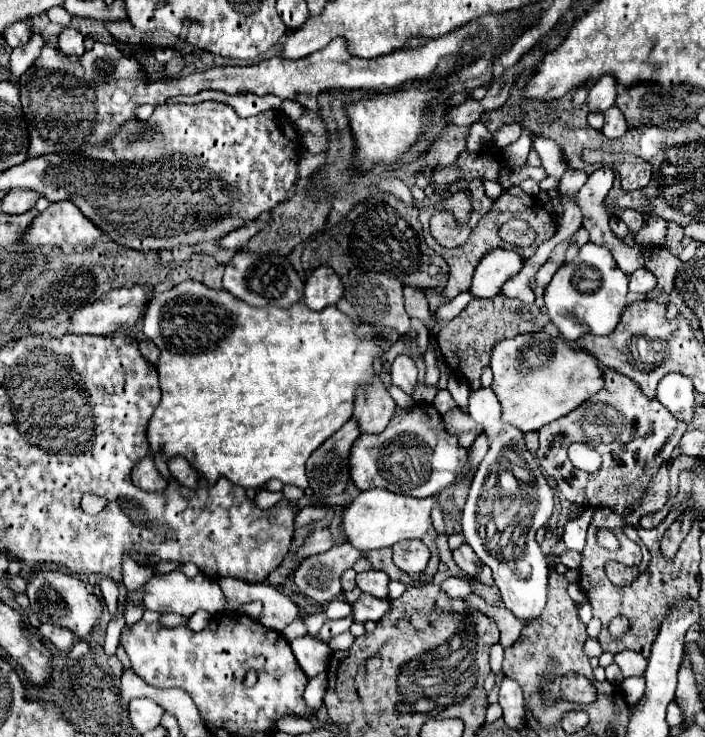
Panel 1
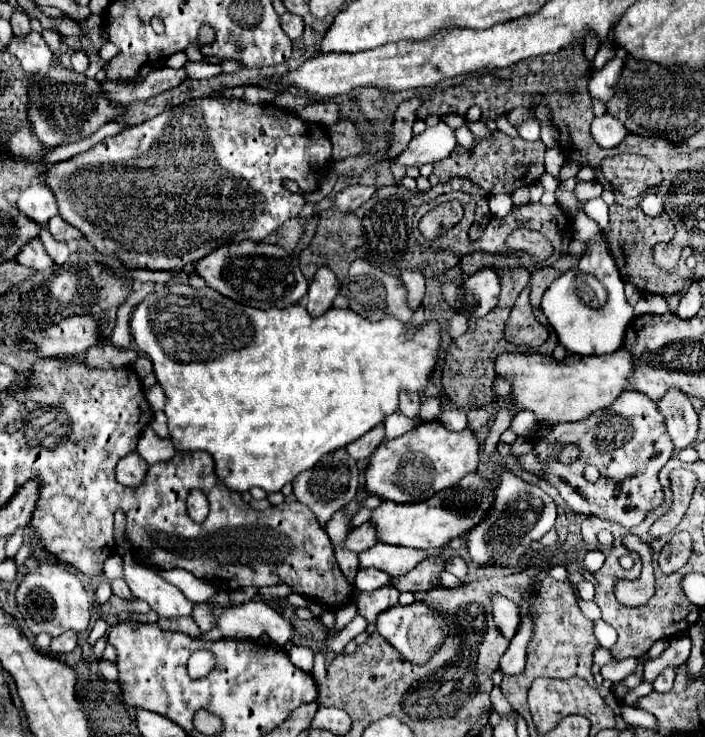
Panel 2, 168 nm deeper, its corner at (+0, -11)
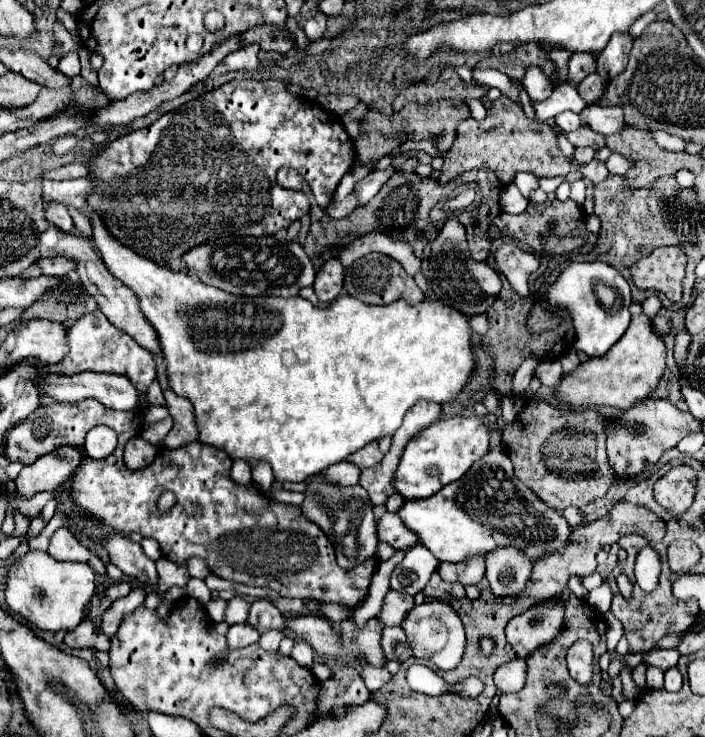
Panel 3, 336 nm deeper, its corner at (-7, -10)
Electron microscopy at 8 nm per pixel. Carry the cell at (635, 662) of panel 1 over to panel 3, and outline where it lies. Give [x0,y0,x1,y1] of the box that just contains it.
[643,649,681,671]

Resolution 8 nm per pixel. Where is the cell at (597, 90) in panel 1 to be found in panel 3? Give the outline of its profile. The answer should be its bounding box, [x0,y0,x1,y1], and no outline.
[597,33,631,79]

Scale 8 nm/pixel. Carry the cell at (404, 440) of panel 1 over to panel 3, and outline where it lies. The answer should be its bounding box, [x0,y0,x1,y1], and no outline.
[393,415,489,499]

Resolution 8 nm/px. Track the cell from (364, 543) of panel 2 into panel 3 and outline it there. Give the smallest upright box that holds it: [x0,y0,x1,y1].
[377,513,415,549]

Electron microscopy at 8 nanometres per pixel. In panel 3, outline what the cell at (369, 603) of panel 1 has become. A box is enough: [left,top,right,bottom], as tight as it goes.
[401,601,465,671]

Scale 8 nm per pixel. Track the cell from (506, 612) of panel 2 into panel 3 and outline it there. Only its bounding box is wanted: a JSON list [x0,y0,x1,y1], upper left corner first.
[505,597,563,659]

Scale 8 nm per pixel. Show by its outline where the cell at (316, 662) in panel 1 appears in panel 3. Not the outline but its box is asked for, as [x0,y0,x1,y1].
[291,641,313,667]

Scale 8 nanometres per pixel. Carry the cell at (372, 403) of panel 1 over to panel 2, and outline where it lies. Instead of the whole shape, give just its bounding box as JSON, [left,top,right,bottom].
[346,424,384,462]

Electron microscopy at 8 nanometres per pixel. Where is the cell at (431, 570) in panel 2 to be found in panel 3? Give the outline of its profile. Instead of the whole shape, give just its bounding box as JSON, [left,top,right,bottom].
[423,571,465,601]

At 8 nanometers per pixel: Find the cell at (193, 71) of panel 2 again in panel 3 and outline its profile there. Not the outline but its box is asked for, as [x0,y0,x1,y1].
[213,43,261,75]

